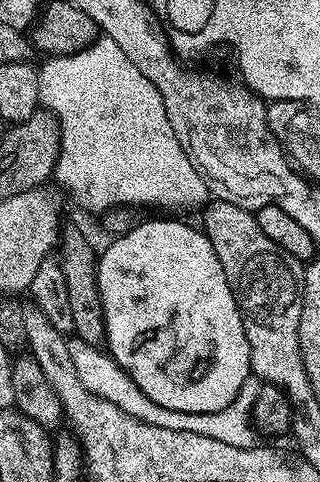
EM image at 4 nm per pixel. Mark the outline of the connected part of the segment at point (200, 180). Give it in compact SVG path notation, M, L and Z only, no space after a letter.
M100 36L85 50L63 56L52 56L45 62L48 63L39 67L40 105L49 114L56 117L56 123L60 126L60 154L56 157L54 178L55 181L60 181L59 189L67 197L69 194L84 210L100 210L99 212L117 208L137 208L136 206L196 206L199 202L207 203L209 201L209 183L204 175L196 169L192 158L182 148L182 144L178 144L178 136L174 136L174 128L170 128L170 120L166 120L166 104L162 104L162 96L158 92L158 88L154 88L154 84L150 84L150 80L146 80L146 76L142 76L142 72L138 72L138 68L134 68L134 64L130 64L126 52L122 52L122 48L118 48L118 44L114 44L114 40Z

